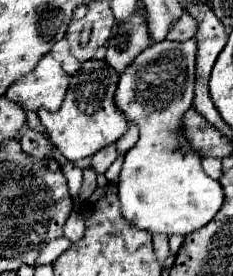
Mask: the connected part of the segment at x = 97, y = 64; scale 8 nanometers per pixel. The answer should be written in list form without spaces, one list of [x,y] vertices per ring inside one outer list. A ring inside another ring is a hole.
[[[90,59],[82,63],[82,69],[78,73],[70,75],[70,85],[58,111],[48,111],[44,107],[38,109],[40,123],[46,127],[50,141],[68,161],[92,157],[98,149],[106,147],[106,143],[118,141],[126,131],[128,121],[126,117],[122,117],[122,111],[114,101],[116,85],[118,73],[108,63],[104,59]]]

